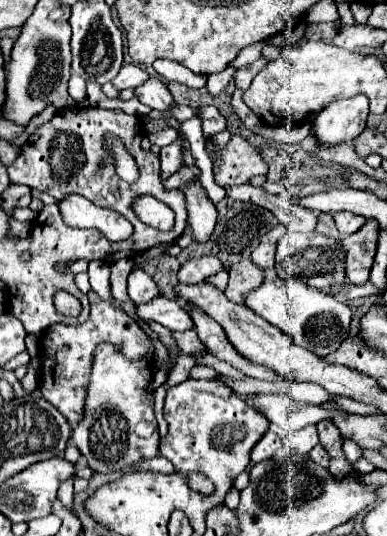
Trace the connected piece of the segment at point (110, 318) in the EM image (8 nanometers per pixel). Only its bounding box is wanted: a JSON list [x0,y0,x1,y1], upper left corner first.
[39,291,155,427]

